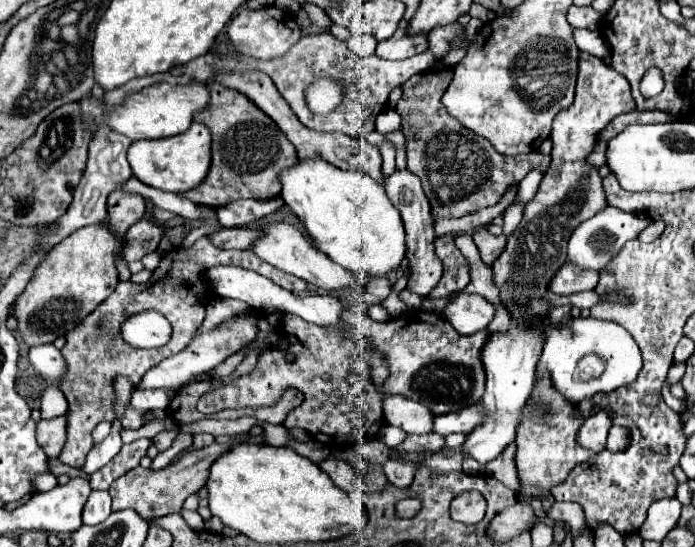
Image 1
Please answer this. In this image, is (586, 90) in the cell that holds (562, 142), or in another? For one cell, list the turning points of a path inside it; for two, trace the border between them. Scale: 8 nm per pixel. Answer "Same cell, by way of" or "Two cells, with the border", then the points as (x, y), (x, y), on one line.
Same cell, by way of (562, 136)

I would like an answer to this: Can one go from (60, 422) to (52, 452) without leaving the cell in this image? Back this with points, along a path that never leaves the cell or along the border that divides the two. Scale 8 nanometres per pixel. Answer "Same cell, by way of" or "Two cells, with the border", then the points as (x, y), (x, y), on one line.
Same cell, by way of (57, 437)

